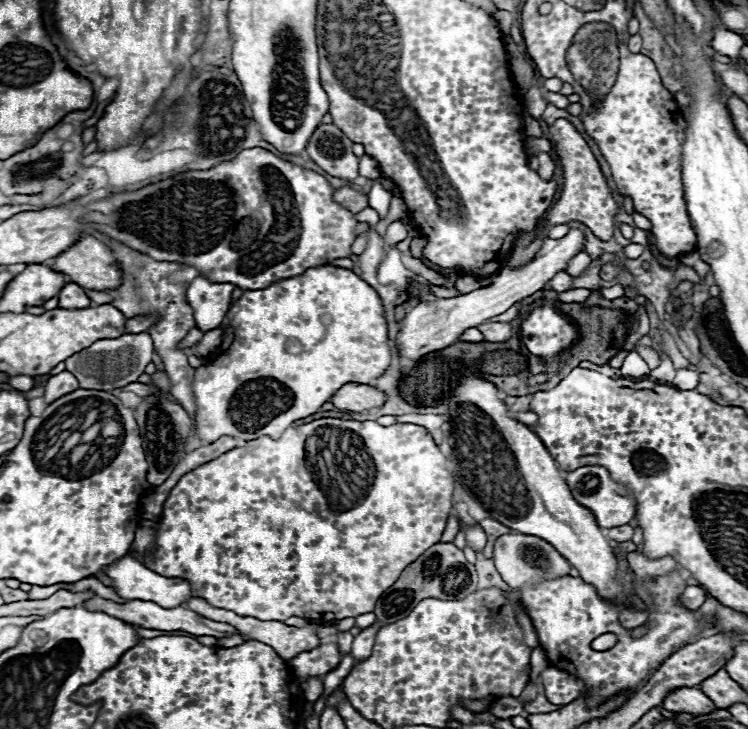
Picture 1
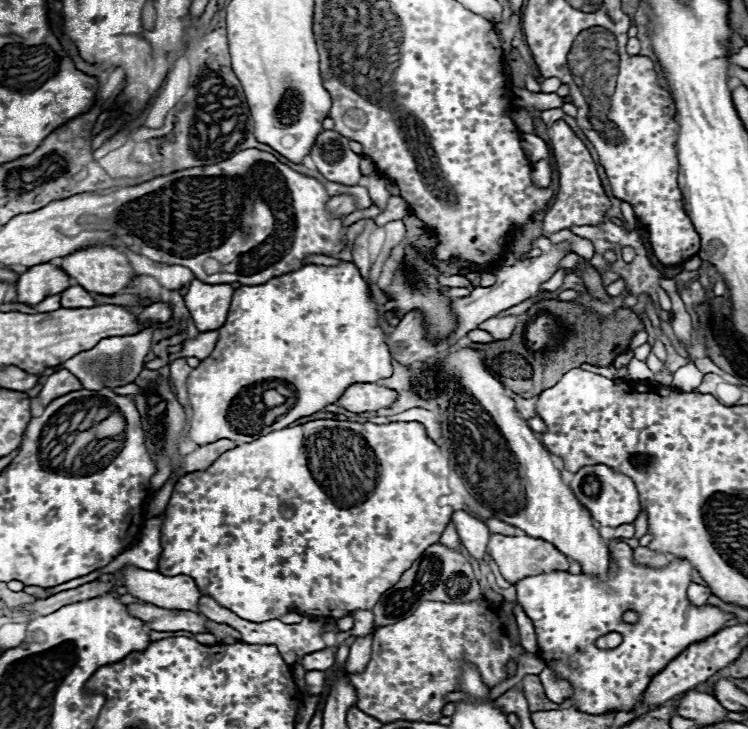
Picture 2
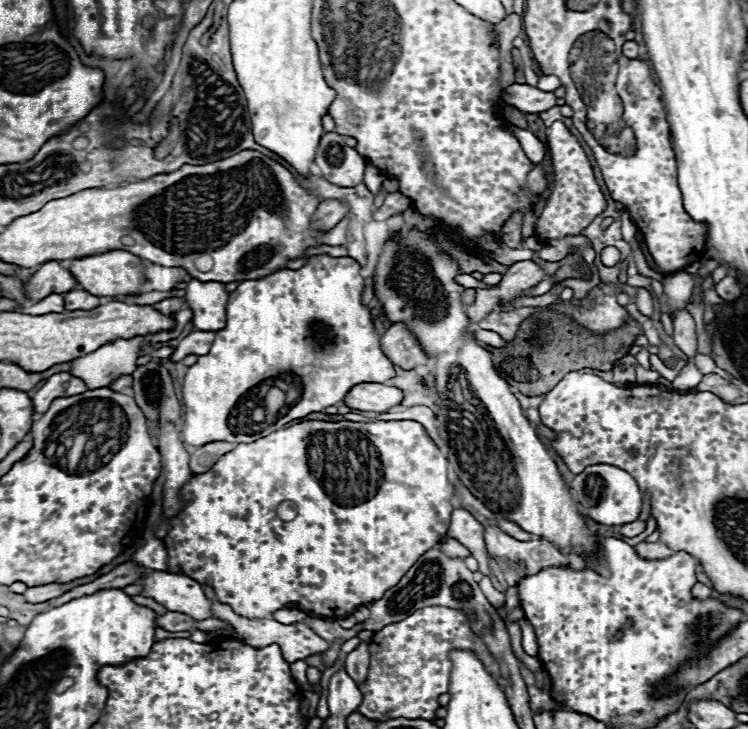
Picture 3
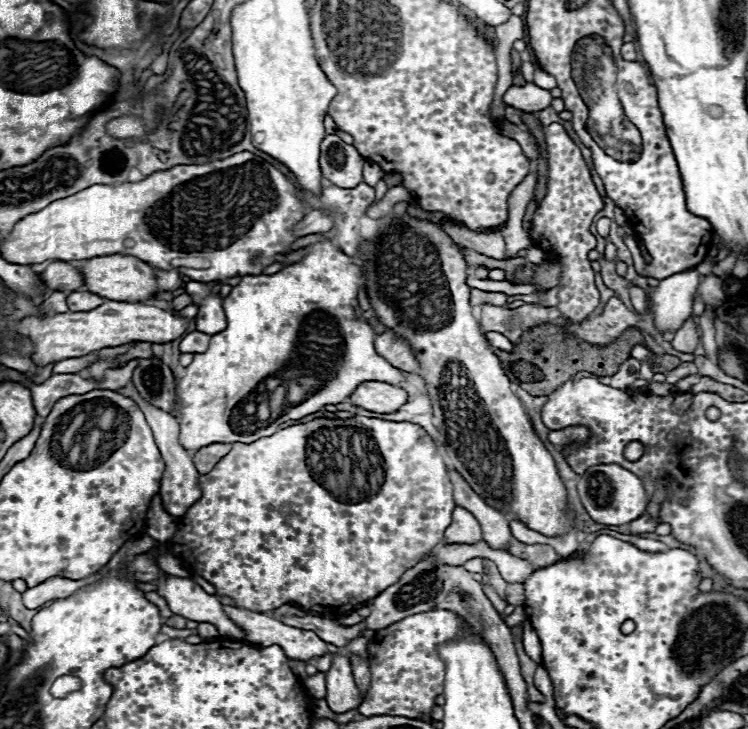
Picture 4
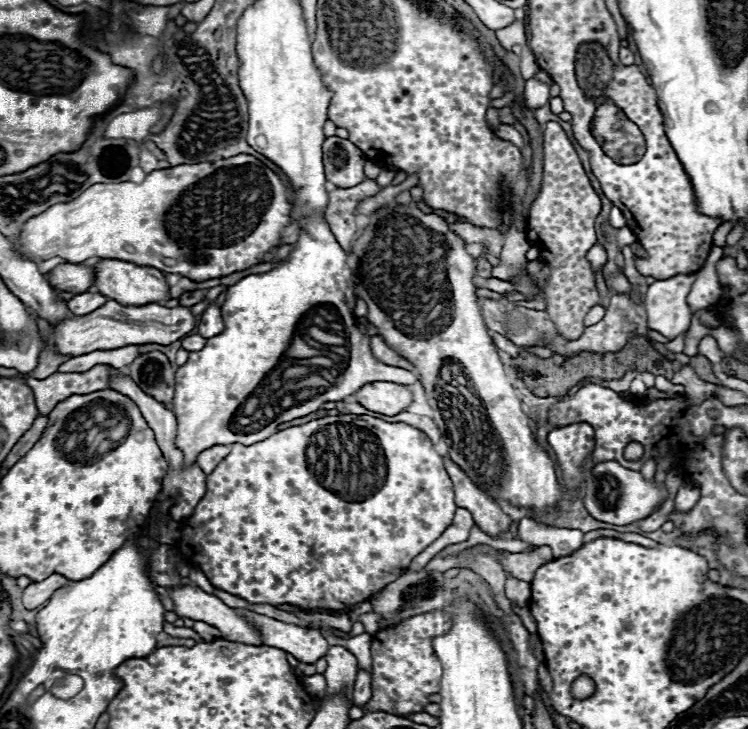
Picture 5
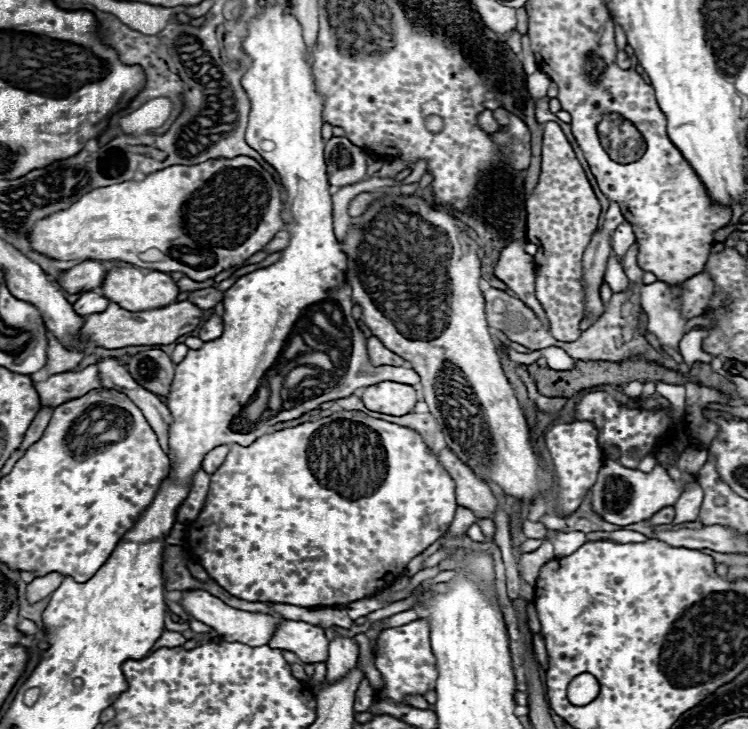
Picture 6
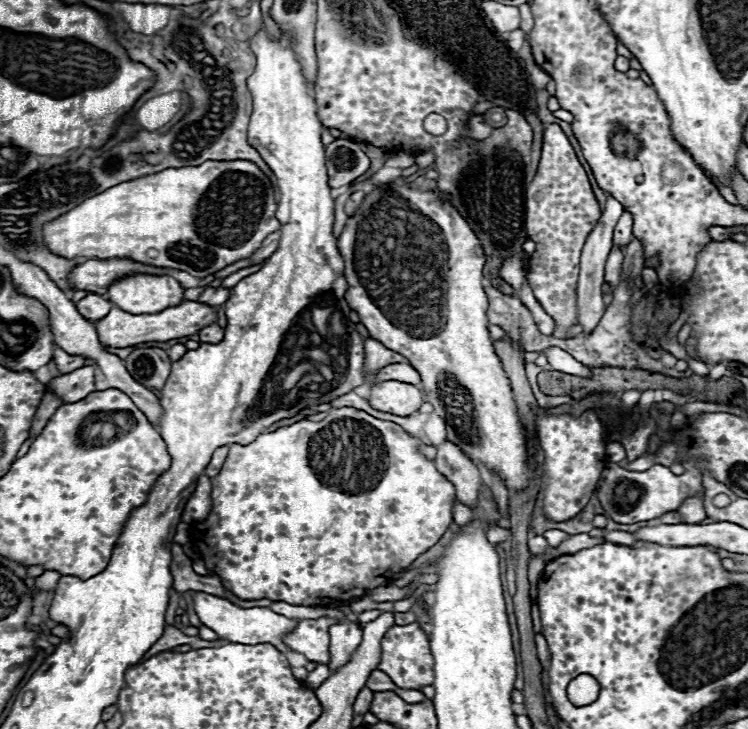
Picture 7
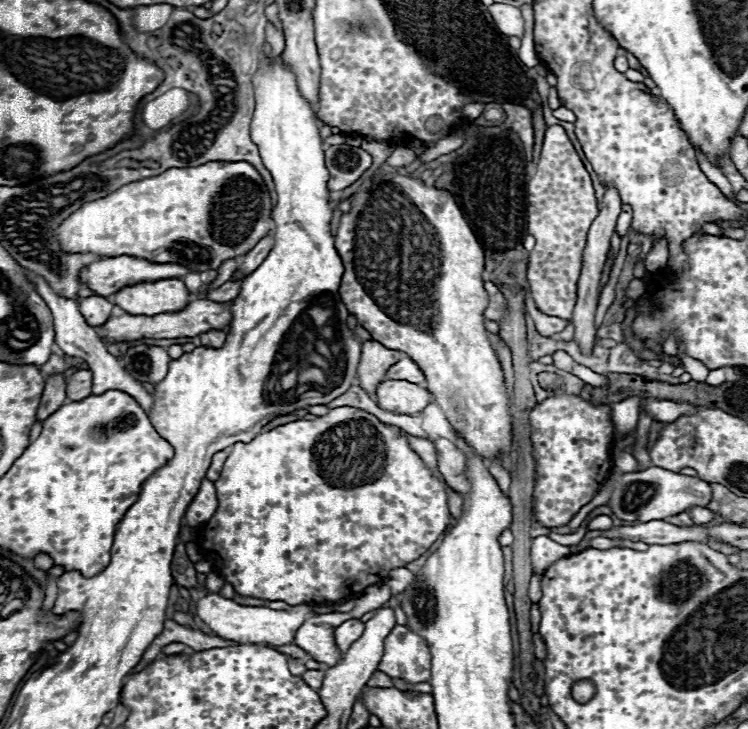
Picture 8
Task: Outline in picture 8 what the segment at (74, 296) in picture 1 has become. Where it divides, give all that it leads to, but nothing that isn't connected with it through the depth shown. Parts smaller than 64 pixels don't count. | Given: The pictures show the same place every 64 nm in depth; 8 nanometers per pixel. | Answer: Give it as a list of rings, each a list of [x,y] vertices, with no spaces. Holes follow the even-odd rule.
[[[88,296],[88,298],[80,300],[78,306],[80,306],[82,316],[92,326],[104,324],[104,320],[108,320],[108,316],[112,314],[112,308],[114,308],[114,304],[110,304],[104,296]]]

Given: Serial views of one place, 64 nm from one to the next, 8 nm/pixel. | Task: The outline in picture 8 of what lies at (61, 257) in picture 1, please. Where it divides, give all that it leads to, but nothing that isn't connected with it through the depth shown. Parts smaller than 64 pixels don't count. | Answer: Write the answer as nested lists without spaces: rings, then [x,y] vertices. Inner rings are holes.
[[[178,278],[154,280],[154,282],[140,282],[132,286],[124,286],[114,294],[116,304],[124,312],[140,312],[140,316],[156,316],[156,312],[172,312],[172,308],[184,308],[188,304],[188,288]]]

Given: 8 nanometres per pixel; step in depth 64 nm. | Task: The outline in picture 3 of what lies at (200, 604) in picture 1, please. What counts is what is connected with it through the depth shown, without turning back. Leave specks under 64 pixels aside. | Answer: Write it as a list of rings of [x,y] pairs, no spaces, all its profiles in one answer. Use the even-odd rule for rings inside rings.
[[[206,588],[206,590],[208,590],[206,596],[208,596],[208,600],[212,602],[212,614],[214,614],[218,620],[228,622],[228,624],[240,634],[240,638],[242,638],[244,644],[252,644],[252,646],[256,646],[256,648],[262,648],[264,644],[278,644],[280,650],[282,650],[284,660],[290,662],[290,664],[296,662],[296,660],[304,660],[304,656],[312,656],[312,652],[326,652],[328,646],[330,646],[326,640],[322,640],[322,638],[320,638],[308,624],[304,624],[304,622],[298,622],[298,624],[280,624],[280,622],[276,622],[274,618],[250,620],[250,618],[238,616],[238,614],[232,612],[232,608],[228,608],[226,604],[220,604],[220,602],[214,598],[214,594],[212,594],[210,588]]]

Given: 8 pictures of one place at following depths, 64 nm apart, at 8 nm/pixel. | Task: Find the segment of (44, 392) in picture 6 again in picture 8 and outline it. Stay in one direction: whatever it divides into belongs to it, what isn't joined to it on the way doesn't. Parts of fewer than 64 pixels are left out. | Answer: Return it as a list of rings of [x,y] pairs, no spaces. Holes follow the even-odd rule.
[[[76,370],[72,376],[66,378],[66,396],[68,400],[84,400],[84,396],[92,394],[92,372],[90,370]]]

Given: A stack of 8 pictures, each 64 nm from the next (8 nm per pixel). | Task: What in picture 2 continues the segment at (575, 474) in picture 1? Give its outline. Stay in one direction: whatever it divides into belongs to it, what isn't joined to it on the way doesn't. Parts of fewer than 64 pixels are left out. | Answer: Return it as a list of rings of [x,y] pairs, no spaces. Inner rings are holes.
[[[594,464],[594,466],[580,468],[572,476],[570,488],[572,488],[574,496],[582,502],[582,506],[590,510],[592,518],[600,526],[612,526],[612,528],[616,528],[620,524],[632,524],[636,520],[636,516],[640,514],[638,492],[636,492],[636,486],[632,484],[632,480],[628,480],[628,476],[624,476],[624,474],[612,472],[604,464]]]

